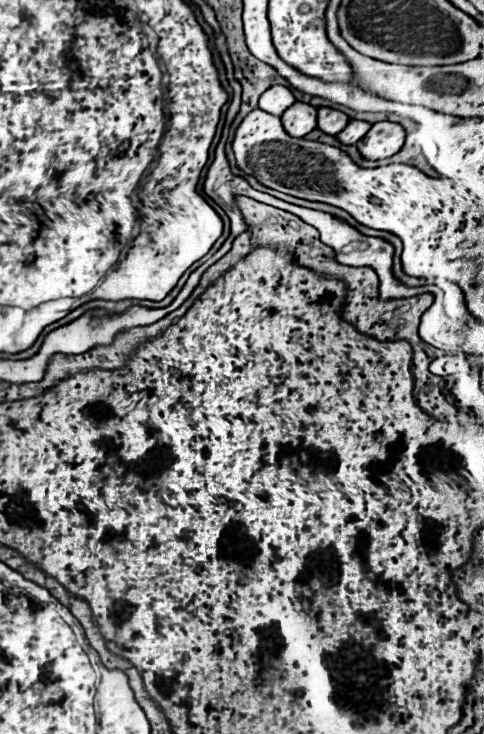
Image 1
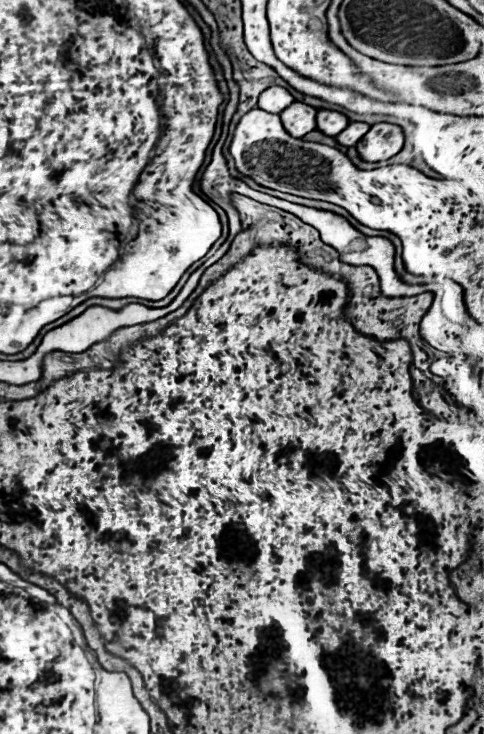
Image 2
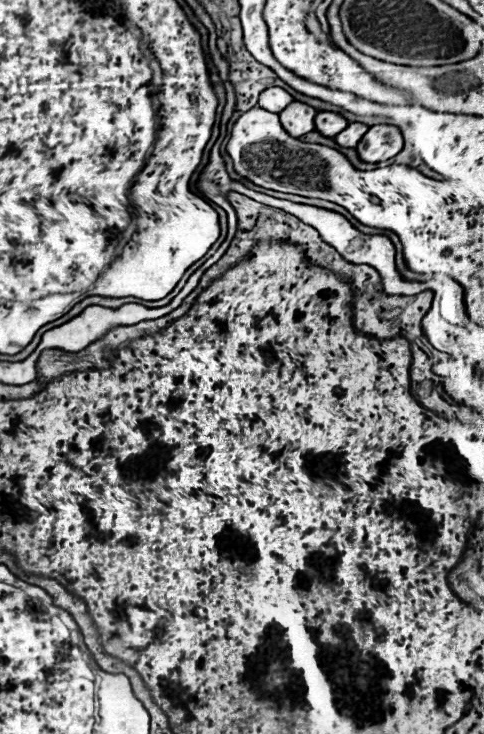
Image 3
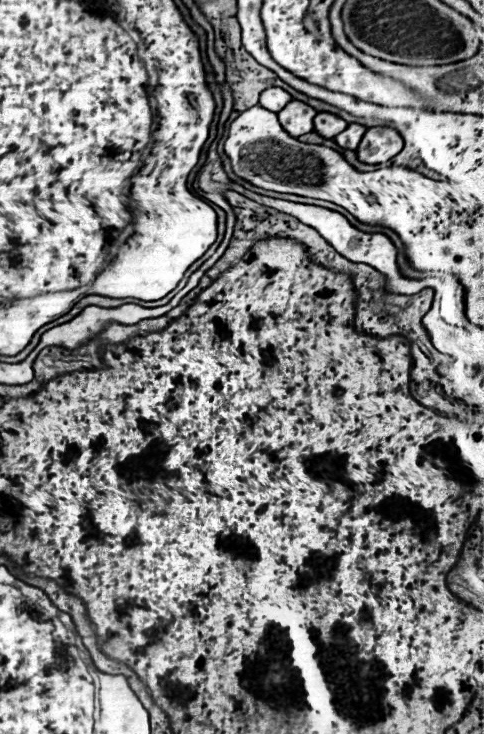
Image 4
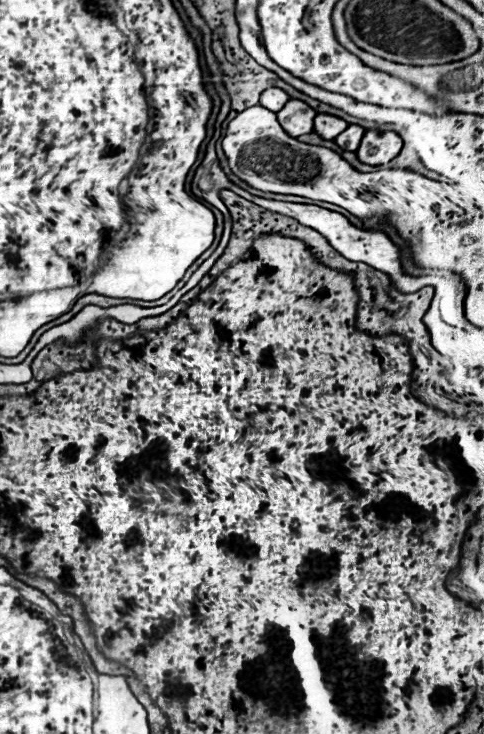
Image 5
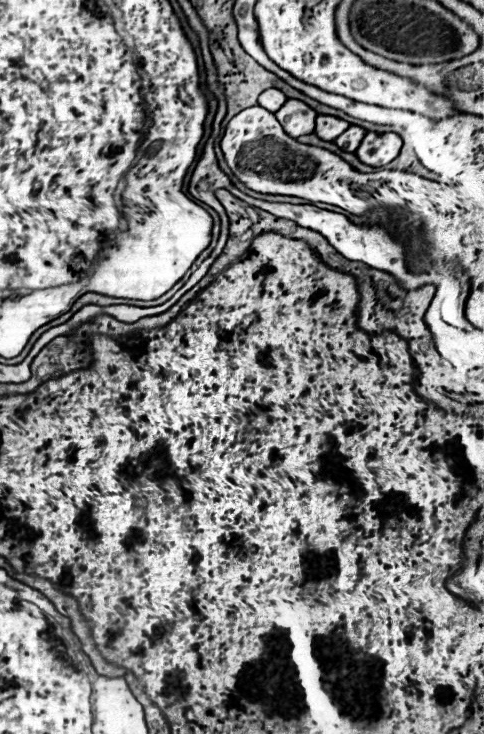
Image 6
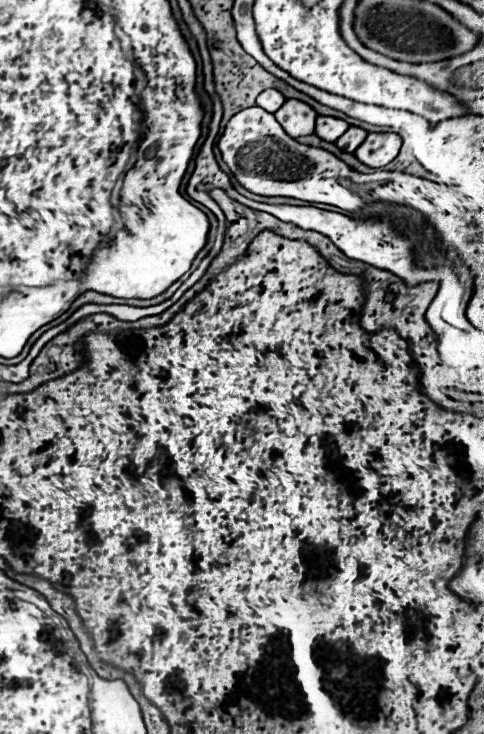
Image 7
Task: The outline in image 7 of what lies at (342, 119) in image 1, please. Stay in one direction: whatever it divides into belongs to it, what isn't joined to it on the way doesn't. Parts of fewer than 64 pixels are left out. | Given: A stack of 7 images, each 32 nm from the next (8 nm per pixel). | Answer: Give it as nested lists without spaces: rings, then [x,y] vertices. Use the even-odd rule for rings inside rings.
[[[318,116],[318,120],[316,120],[316,136],[320,136],[326,142],[336,142],[348,128],[350,128],[350,124],[340,118]]]

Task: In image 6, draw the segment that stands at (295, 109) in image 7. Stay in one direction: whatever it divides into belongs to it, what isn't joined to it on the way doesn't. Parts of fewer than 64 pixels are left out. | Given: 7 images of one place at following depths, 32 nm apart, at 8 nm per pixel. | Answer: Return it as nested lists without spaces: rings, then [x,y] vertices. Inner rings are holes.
[[[288,100],[276,112],[278,122],[284,126],[286,134],[292,136],[292,138],[298,138],[298,136],[304,136],[304,134],[312,134],[316,116],[318,114],[308,104],[304,104],[302,100]]]

